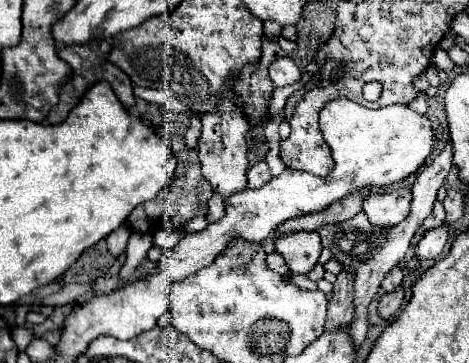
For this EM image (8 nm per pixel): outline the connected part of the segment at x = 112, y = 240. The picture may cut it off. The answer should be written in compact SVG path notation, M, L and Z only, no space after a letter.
M120 226L118 230L114 230L114 232L106 238L106 242L108 242L108 252L118 258L118 256L126 250L128 238L130 238L130 230L128 230L126 226Z

